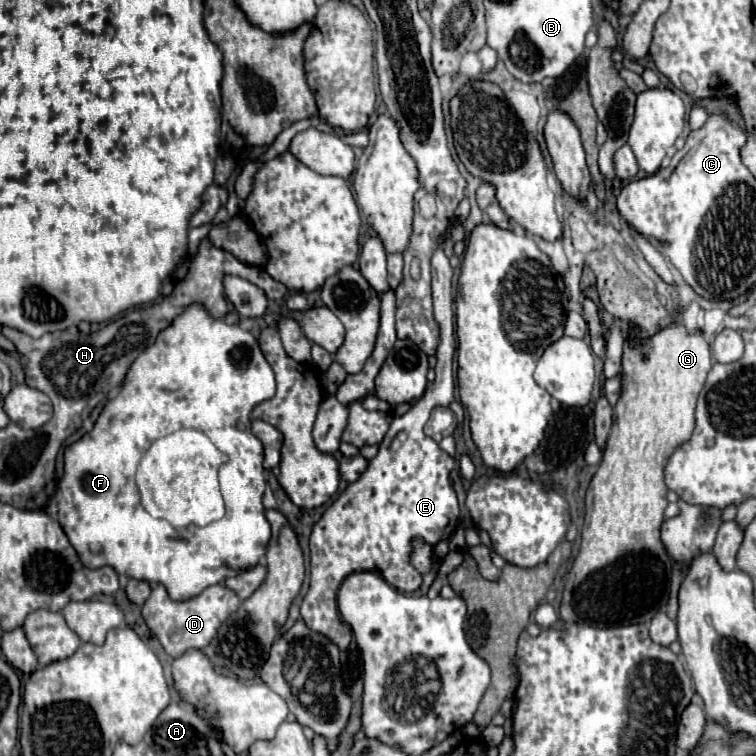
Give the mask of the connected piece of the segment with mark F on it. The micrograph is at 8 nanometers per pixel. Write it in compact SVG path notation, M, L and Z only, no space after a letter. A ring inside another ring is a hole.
M195 302L187 306L185 312L175 316L175 320L163 332L159 332L155 344L135 358L123 380L121 392L115 400L105 404L95 428L65 450L65 474L58 482L55 496L45 508L47 514L59 520L61 528L71 540L71 546L79 552L83 566L91 570L111 566L117 570L117 574L165 584L173 600L189 600L199 596L207 586L219 584L241 570L253 568L265 554L271 538L271 528L265 520L265 508L261 504L265 492L263 444L251 432L249 418L257 404L275 396L275 376L259 348L257 338L249 330L243 330L239 322L227 320L231 318L215 318L203 304ZM179 428L195 428L205 432L207 438L231 460L219 472L227 514L205 528L191 526L187 530L187 538L185 532L175 532L171 536L171 526L167 522L151 518L151 514L139 502L139 492L133 480L135 468L141 460L139 454L145 452L153 440Z

